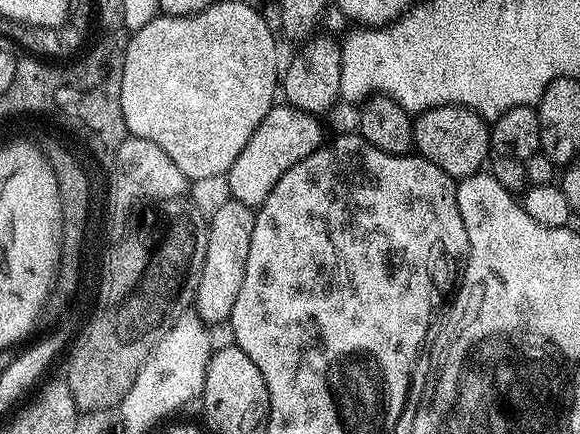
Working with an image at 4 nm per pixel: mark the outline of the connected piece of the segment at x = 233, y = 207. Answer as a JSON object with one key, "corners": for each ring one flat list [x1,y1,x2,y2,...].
{"corners":[[232,198,225,201,208,217,207,258,203,258,203,274,199,278,195,311,206,325,224,325,231,310,235,310,235,298,243,287,243,278,247,274,247,254,251,254,251,230,255,230,254,209]]}

